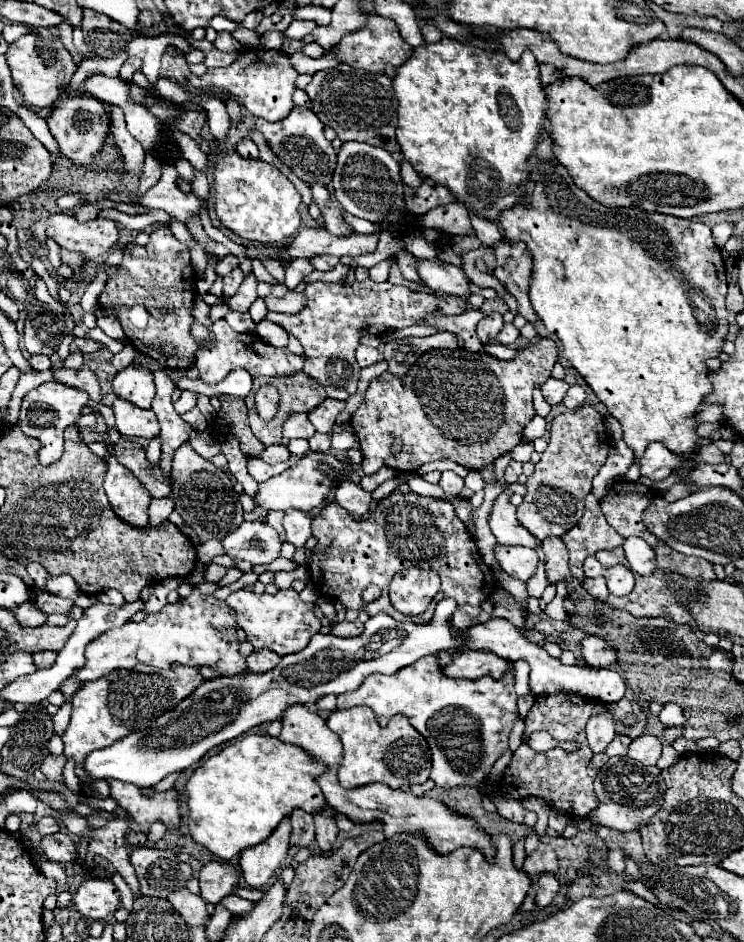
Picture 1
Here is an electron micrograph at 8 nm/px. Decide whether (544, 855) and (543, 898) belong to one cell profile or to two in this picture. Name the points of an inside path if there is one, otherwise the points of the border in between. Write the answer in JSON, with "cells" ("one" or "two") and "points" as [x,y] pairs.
{"cells":"two","points":[[533,878],[535,878],[535,876],[538,876],[540,873],[556,874]]}

